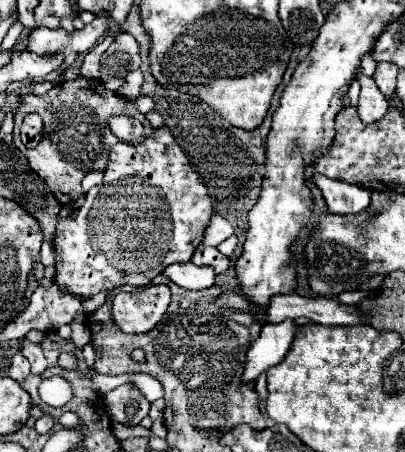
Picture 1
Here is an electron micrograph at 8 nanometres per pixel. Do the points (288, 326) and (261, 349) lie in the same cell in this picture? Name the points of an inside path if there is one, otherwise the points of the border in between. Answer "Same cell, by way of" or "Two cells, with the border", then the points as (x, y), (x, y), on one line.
Same cell, by way of (276, 351)

